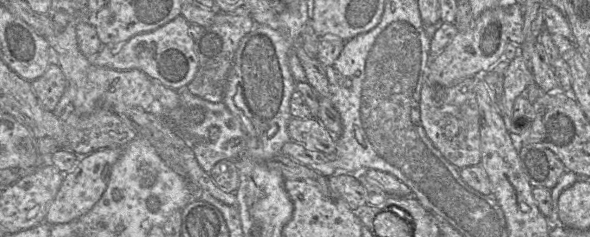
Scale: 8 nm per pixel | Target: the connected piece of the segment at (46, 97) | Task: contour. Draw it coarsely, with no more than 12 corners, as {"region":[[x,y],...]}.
{"region":[[57,63],[31,82],[35,96],[54,111],[68,85]]}

